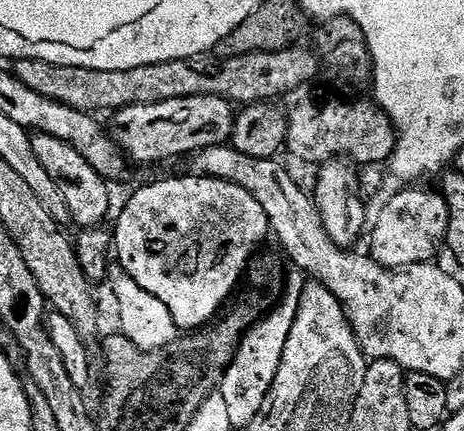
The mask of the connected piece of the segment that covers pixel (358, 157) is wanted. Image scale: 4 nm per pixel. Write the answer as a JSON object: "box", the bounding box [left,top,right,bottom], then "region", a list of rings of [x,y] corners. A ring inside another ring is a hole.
{"box":[287,85,399,167],"region":[[[312,85],[301,86],[287,95],[289,150],[293,149],[299,157],[316,164],[332,162],[342,156],[351,156],[352,161],[362,167],[372,162],[388,163],[397,149],[399,135],[389,115],[376,101],[344,102],[341,98],[328,98],[323,91],[313,89]]]}

